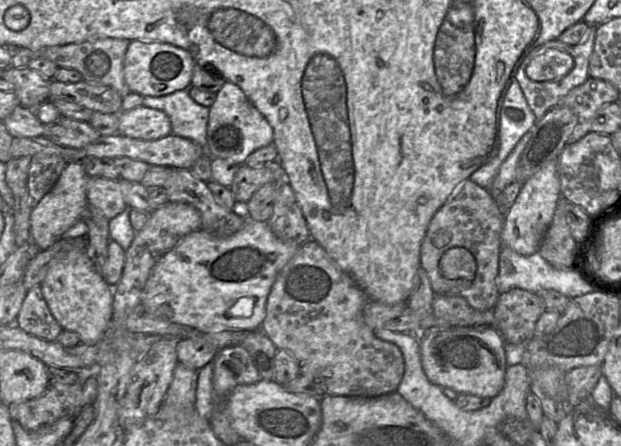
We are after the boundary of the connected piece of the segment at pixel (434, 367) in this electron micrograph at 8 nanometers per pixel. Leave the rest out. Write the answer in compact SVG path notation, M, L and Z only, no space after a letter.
M433 327L426 330L420 340L423 370L430 382L440 388L450 388L458 394L494 398L503 389L507 370L505 341L490 327Z

